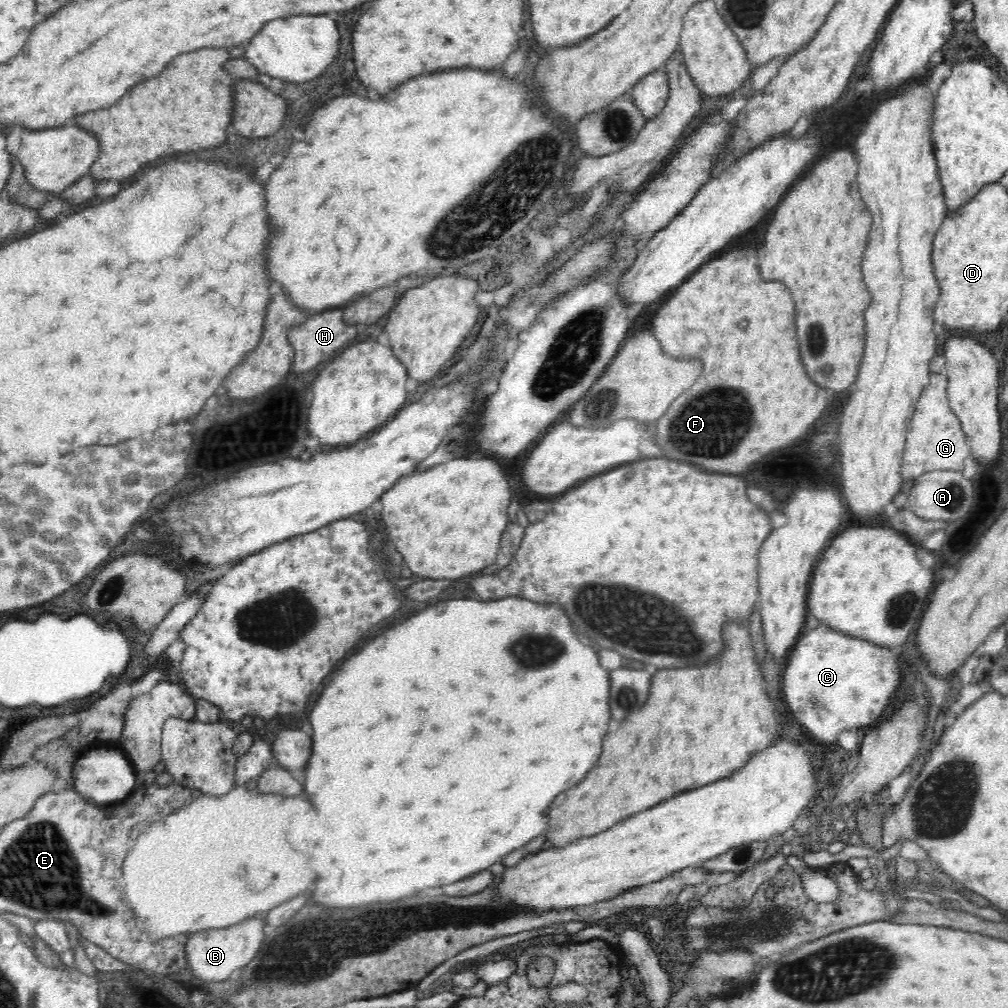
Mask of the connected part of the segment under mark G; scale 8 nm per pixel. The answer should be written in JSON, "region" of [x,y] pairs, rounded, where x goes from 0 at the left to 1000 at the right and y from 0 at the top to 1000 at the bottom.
{"region":[[[923,369],[922,382],[914,389],[899,430],[898,445],[892,467],[896,475],[908,476],[925,466],[954,467],[956,464],[956,456],[961,452],[962,443],[959,440],[958,431],[954,427],[954,420],[941,402],[938,384],[939,372],[937,369]]]}

